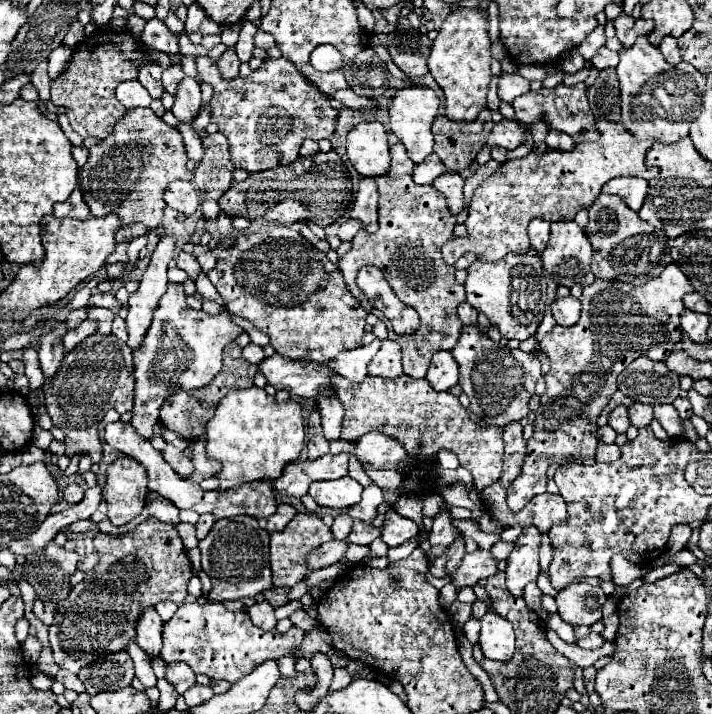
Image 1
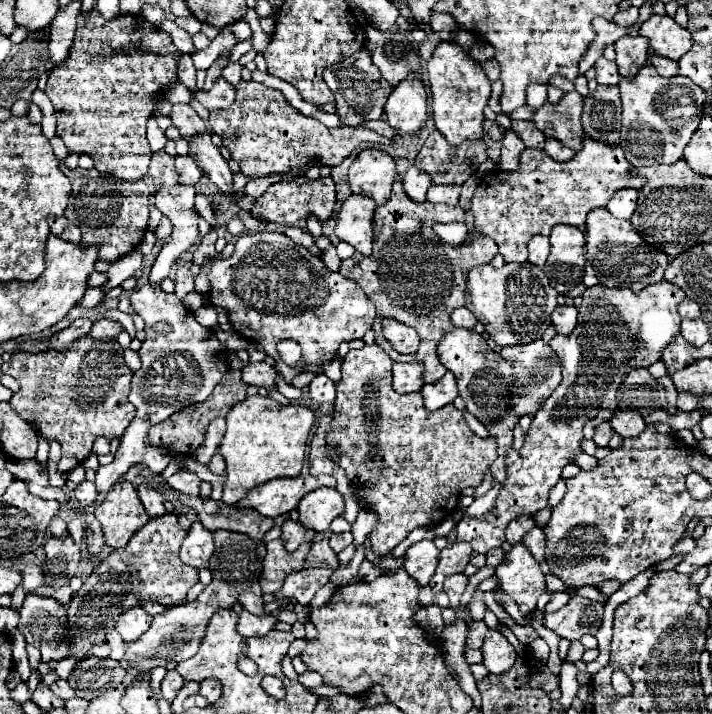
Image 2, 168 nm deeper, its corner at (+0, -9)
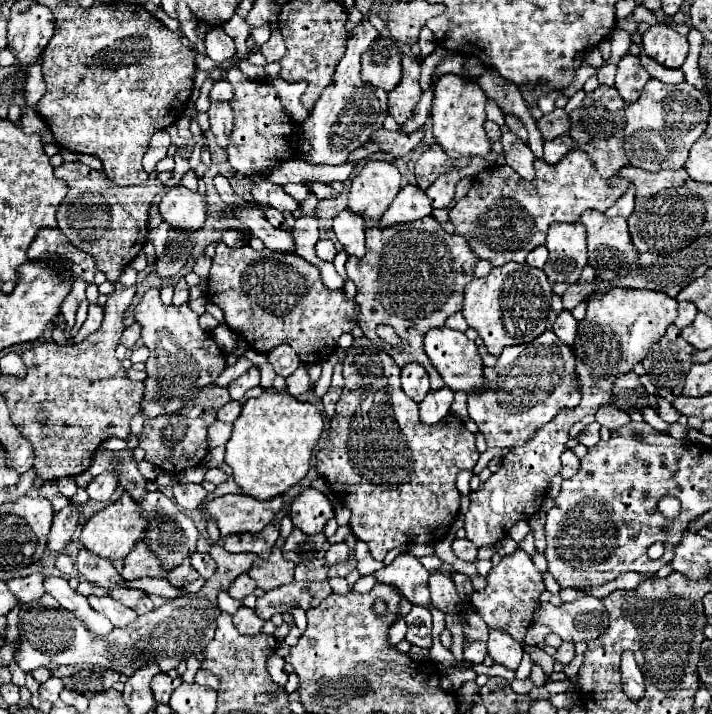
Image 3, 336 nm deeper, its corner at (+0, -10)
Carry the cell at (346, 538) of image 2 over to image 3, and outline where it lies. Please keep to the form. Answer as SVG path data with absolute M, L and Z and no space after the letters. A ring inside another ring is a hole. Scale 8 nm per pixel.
M344 542L332 544L332 546L328 548L328 552L326 552L326 562L328 562L330 566L334 566L334 564L338 564L338 562L344 562L346 558L348 558L348 546L346 546Z

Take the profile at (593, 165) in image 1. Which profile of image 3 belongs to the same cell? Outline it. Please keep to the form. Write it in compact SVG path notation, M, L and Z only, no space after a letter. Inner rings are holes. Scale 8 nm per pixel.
M574 148L558 164L536 160L536 178L532 182L522 180L510 166L486 168L474 178L468 194L450 210L448 222L454 224L454 234L468 242L476 258L488 260L492 266L502 266L510 260L524 262L528 252L544 244L550 224L578 222L588 208L606 212L628 186L630 182L618 176L602 180L588 154Z

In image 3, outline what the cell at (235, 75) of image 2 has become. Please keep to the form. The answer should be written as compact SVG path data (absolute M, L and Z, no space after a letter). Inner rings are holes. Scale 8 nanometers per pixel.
M226 80L214 82L212 90L208 92L208 100L210 102L228 102L228 100L232 100L232 86L230 86L230 82L226 82Z

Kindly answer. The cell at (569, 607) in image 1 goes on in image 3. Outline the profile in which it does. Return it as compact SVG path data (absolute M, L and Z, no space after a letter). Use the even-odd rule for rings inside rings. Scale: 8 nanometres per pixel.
M582 596L578 600L566 602L562 606L552 606L542 602L536 610L536 618L550 626L566 642L590 642L604 634L608 628L608 614L598 598Z

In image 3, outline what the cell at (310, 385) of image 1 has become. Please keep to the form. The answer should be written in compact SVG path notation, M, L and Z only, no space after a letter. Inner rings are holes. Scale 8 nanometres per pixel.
M252 366L248 372L244 372L240 378L236 378L234 382L228 384L230 390L230 398L232 400L242 400L244 392L248 392L250 388L260 384L260 370L256 366Z

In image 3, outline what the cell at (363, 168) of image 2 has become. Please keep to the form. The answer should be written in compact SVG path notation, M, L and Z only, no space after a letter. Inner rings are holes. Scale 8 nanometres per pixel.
M368 162L352 180L348 208L366 220L366 228L374 228L400 192L400 180L394 164Z

